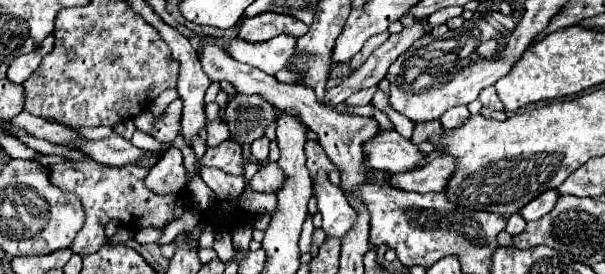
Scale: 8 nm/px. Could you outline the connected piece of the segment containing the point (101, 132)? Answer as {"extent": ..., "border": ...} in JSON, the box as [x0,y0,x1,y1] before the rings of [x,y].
{"extent":[76,127,112,139],"border":[[[76,127],[76,131],[86,139],[102,139],[112,135],[112,127]]]}

